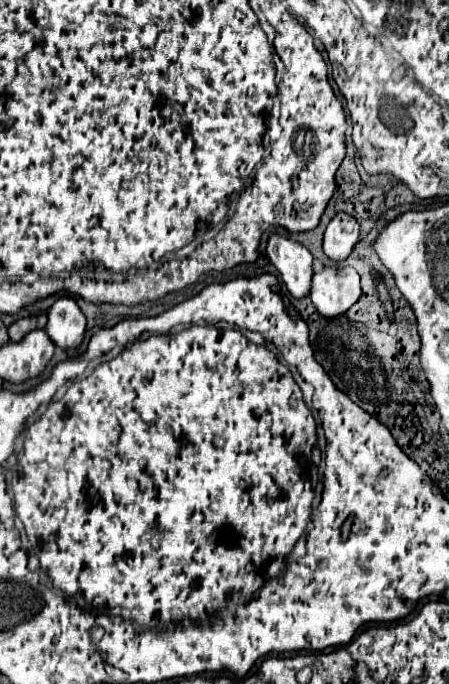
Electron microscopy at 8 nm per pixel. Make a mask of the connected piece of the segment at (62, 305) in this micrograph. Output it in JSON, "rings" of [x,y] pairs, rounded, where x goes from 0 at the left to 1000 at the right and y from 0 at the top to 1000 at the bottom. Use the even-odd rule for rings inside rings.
{"rings":[[[131,436],[109,453],[105,491],[140,512],[176,509],[189,491],[189,462],[163,436]]]}

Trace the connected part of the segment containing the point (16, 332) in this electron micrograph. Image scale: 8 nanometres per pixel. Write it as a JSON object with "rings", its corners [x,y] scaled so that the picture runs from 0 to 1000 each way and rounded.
{"rings":[[[82,462],[38,468],[33,474],[20,477],[20,494],[24,494],[24,500],[42,500],[56,488],[65,488],[65,485],[78,482],[78,480],[87,480],[87,465],[82,465]]]}

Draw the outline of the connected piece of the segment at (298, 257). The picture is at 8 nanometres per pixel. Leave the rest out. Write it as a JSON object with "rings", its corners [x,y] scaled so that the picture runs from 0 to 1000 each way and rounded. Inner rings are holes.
{"rings":[[[608,342],[595,357],[595,374],[604,386],[621,395],[621,404],[653,436],[688,433],[697,404],[697,374],[679,360],[635,345]]]}

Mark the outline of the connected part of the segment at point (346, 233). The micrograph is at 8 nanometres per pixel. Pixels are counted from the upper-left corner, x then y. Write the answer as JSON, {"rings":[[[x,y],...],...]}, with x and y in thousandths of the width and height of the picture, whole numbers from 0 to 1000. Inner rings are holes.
{"rings":[[[759,310],[737,322],[737,327],[724,336],[719,368],[746,383],[773,380],[795,351],[800,351],[800,325],[786,316]]]}

